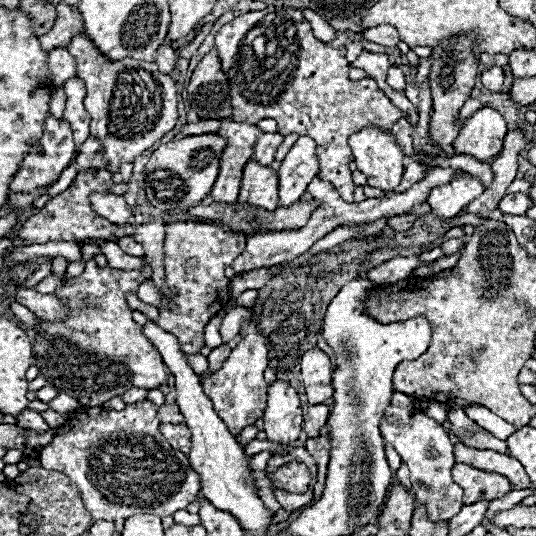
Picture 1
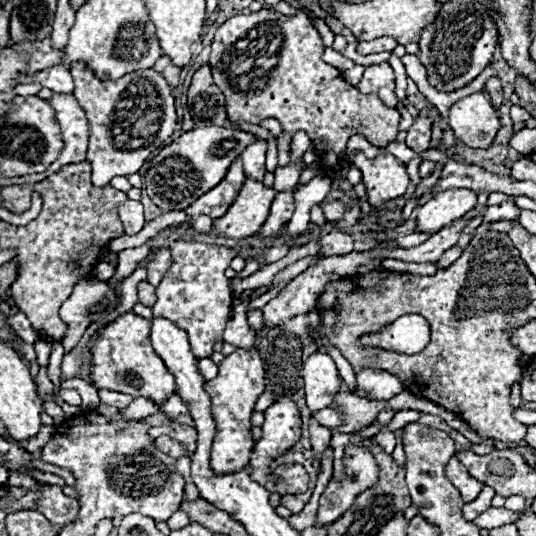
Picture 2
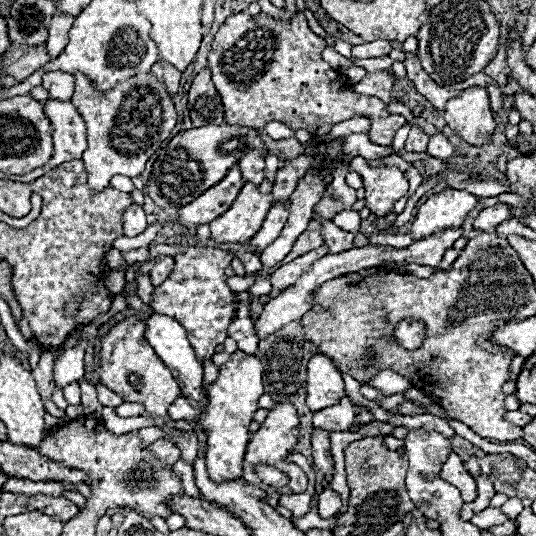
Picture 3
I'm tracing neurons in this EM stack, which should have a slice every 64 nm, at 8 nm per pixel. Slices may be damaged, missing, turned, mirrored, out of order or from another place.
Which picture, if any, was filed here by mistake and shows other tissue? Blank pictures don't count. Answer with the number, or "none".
none

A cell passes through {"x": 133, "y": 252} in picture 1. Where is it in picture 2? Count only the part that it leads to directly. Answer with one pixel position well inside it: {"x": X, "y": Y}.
{"x": 128, "y": 260}

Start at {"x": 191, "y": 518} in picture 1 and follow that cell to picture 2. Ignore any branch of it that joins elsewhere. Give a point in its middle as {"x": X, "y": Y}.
{"x": 179, "y": 520}

